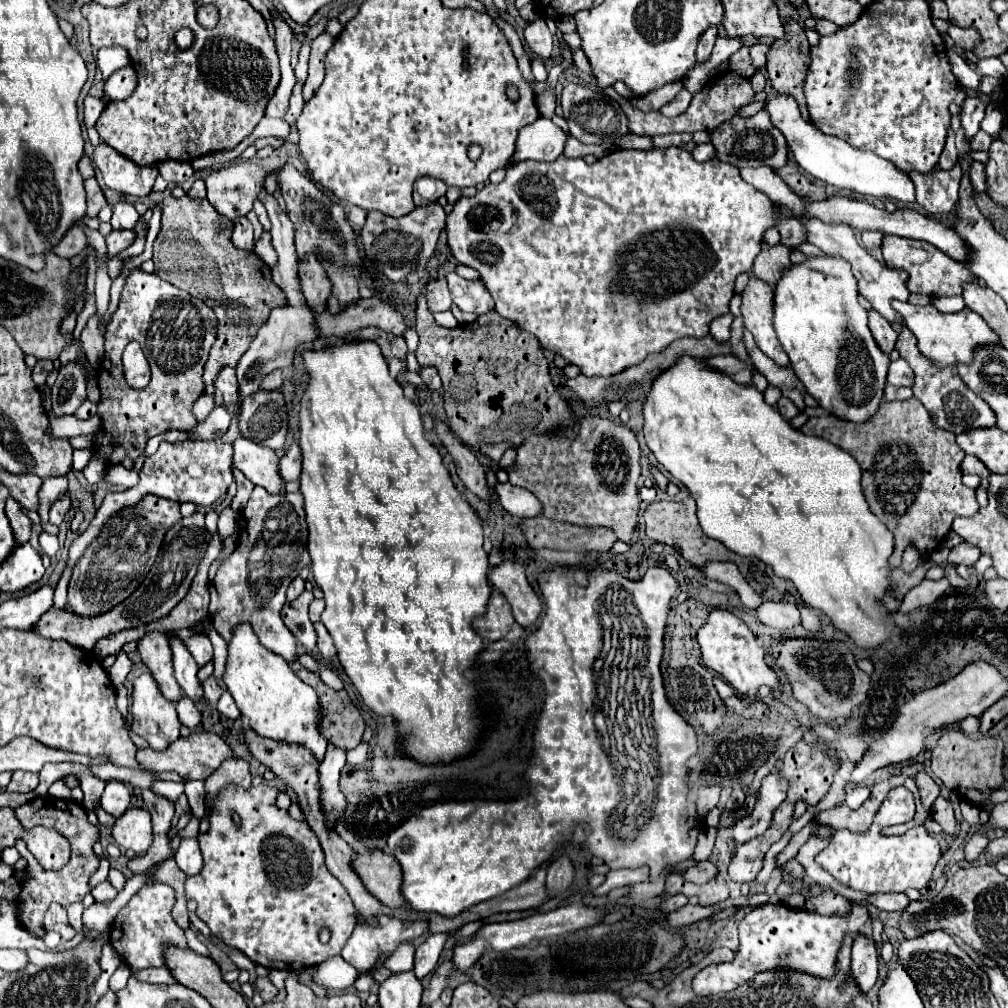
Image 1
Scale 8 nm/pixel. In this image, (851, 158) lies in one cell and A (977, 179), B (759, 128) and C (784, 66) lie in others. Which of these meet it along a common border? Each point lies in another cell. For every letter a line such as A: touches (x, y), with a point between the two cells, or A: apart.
A: apart
B: touches (778, 130)
C: touches (796, 102)

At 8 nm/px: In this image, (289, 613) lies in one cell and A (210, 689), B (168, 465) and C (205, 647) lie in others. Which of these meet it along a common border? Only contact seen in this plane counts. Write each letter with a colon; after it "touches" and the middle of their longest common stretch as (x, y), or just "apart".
A: apart
B: apart
C: apart

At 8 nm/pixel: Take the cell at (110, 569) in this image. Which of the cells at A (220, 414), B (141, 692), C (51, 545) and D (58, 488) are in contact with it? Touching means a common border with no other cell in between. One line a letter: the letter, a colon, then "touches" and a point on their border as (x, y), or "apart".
A: apart
B: apart
C: apart
D: apart

